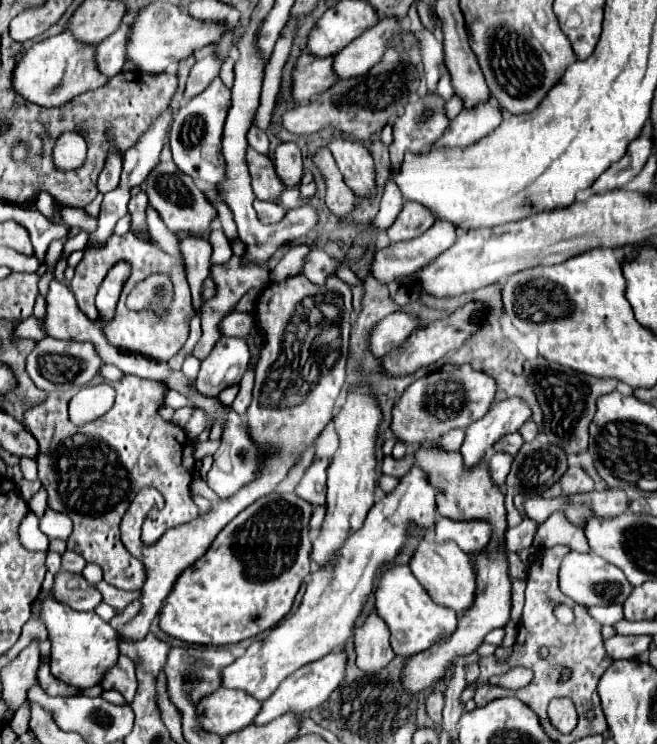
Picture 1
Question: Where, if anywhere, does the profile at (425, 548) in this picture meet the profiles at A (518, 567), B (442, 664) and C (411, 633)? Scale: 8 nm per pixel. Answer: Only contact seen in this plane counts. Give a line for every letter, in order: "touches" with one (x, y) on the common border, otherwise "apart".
A: apart
B: touches (474, 590)
C: touches (428, 593)

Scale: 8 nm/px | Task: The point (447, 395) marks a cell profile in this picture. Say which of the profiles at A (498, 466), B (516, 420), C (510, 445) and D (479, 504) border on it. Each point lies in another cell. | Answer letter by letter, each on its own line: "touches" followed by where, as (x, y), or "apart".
A: apart
B: touches (481, 416)
C: apart
D: touches (423, 443)

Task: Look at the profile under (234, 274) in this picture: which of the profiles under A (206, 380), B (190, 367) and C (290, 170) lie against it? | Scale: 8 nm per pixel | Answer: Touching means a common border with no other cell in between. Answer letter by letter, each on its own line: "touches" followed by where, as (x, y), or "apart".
A: touches (211, 349)
B: touches (195, 357)
C: apart

